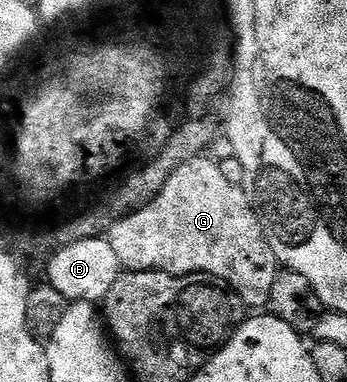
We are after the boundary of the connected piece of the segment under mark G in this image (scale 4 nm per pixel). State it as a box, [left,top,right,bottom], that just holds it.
[108,155,280,311]

